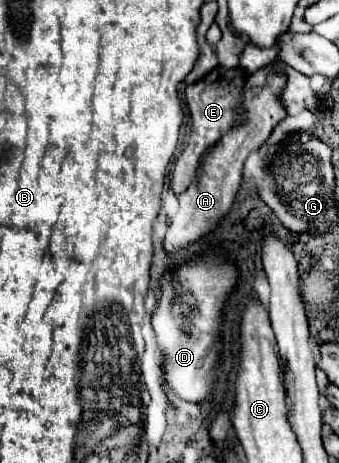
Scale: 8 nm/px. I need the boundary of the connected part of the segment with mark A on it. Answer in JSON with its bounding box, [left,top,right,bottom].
[164,67,288,251]

